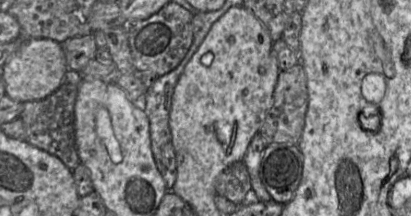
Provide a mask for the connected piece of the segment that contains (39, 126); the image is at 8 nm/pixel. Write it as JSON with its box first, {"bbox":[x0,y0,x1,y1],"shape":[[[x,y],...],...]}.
{"bbox":[19,70,82,171],"shape":[[[67,70],[59,88],[48,97],[23,103],[19,115],[22,119],[29,144],[59,158],[71,171],[80,163],[75,140],[74,107],[82,81],[79,72]]]}

